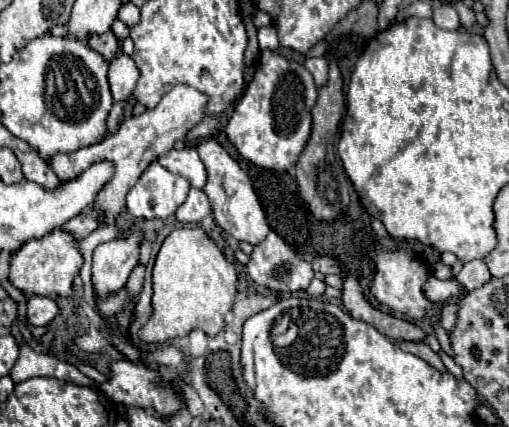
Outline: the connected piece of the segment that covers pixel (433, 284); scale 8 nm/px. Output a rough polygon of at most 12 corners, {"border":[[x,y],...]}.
{"border":[[429,277],[423,291],[431,303],[463,295],[455,279]]}

